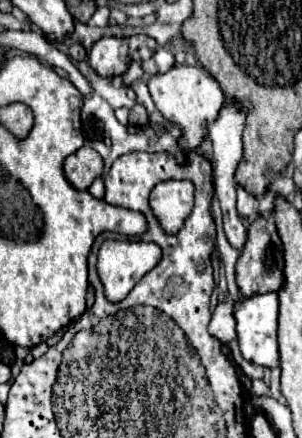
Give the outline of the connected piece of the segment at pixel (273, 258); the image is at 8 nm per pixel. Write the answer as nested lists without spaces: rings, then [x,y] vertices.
[[[270,216],[256,218],[248,228],[248,240],[236,264],[236,282],[240,294],[244,298],[250,298],[250,294],[266,294],[266,292],[282,290],[282,282],[284,282],[282,270],[284,270],[284,250],[280,236],[276,232],[276,224]]]

